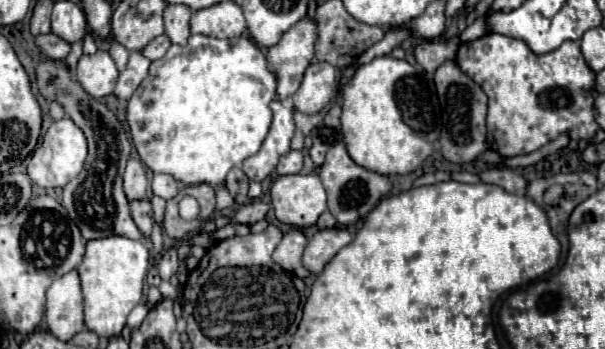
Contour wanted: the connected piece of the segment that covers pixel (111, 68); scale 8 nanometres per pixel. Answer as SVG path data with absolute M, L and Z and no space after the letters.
M97 51L95 55L83 55L77 63L77 79L85 91L93 97L111 95L117 83L117 67L107 51Z

